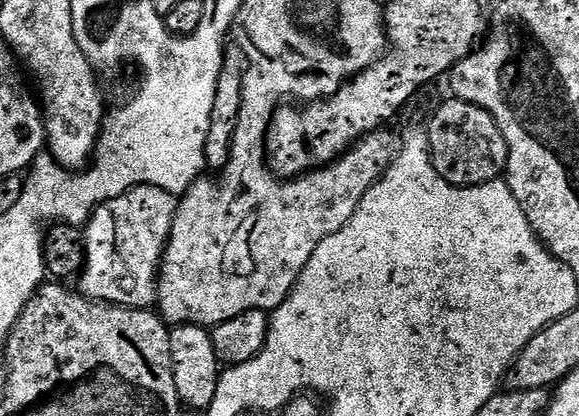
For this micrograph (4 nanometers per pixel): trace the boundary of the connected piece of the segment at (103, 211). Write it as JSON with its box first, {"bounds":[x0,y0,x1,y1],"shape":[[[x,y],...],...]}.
{"bounds":[77,186,178,309],"shape":[[[137,186],[117,198],[100,204],[82,229],[85,262],[83,271],[77,277],[78,291],[90,300],[114,304],[117,308],[150,309],[159,295],[159,262],[167,248],[178,209],[177,197],[157,186]]]}

